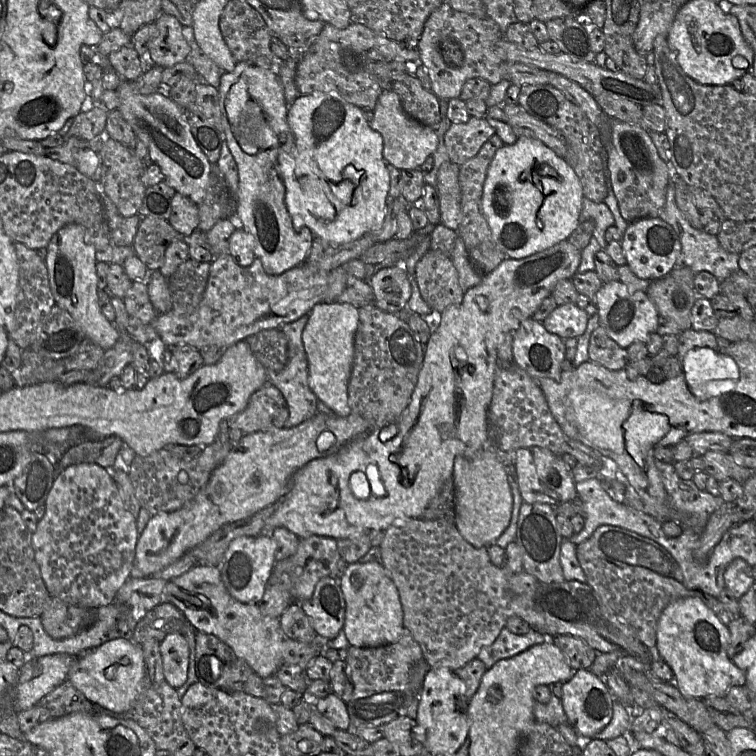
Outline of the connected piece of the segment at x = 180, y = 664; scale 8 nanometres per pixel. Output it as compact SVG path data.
M169 633L160 642L164 680L173 688L182 686L189 670L189 647L181 633Z

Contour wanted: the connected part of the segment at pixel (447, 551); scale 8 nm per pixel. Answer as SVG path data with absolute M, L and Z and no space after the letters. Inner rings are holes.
M423 518L400 521L385 531L385 536L379 546L379 551L380 563L389 572L399 593L403 609L404 627L411 632L413 638L419 643L424 659L431 668L444 667L453 672L457 671L469 661L477 658L482 648L491 645L505 627L506 620L513 615L522 618L531 628L539 632L543 632L544 630L544 619L535 608L535 594L539 581L524 570L519 573L508 573L504 566L497 567L493 565L486 548L477 548L470 544L463 538L453 522L443 519L425 520Z

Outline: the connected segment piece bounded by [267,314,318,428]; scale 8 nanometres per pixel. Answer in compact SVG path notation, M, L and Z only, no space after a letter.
M306 314L281 327L282 332L286 335L288 340L288 362L281 371L267 370L269 381L282 393L289 408L289 417L285 422L284 428L298 426L318 412L318 398L308 384L308 362L302 341L302 332L307 324L308 316L309 314Z

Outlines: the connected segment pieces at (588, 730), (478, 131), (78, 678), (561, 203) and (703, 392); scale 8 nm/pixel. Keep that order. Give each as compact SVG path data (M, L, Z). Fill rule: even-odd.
M590 669L576 670L573 677L562 683L562 696L560 698L563 710L569 724L578 735L584 738L594 738L595 734L603 730L613 717L614 698L607 685Z
M470 117L466 123L452 123L444 135L449 162L462 165L477 155L495 129L485 118Z
M125 638L107 641L77 656L67 680L94 705L116 713L134 708L140 692L150 685L141 646Z
M521 136L514 144L505 144L496 151L483 185L481 211L499 248L507 257L520 259L567 240L580 223L579 216L582 211L583 198L580 180L566 159L558 156L541 141ZM543 164L549 166L551 172L539 169L536 173L536 169ZM505 190L508 193L506 197L509 199L509 205L502 198Z
M710 348L691 349L682 360L688 388L699 400L708 400L733 389L739 379L736 362Z

